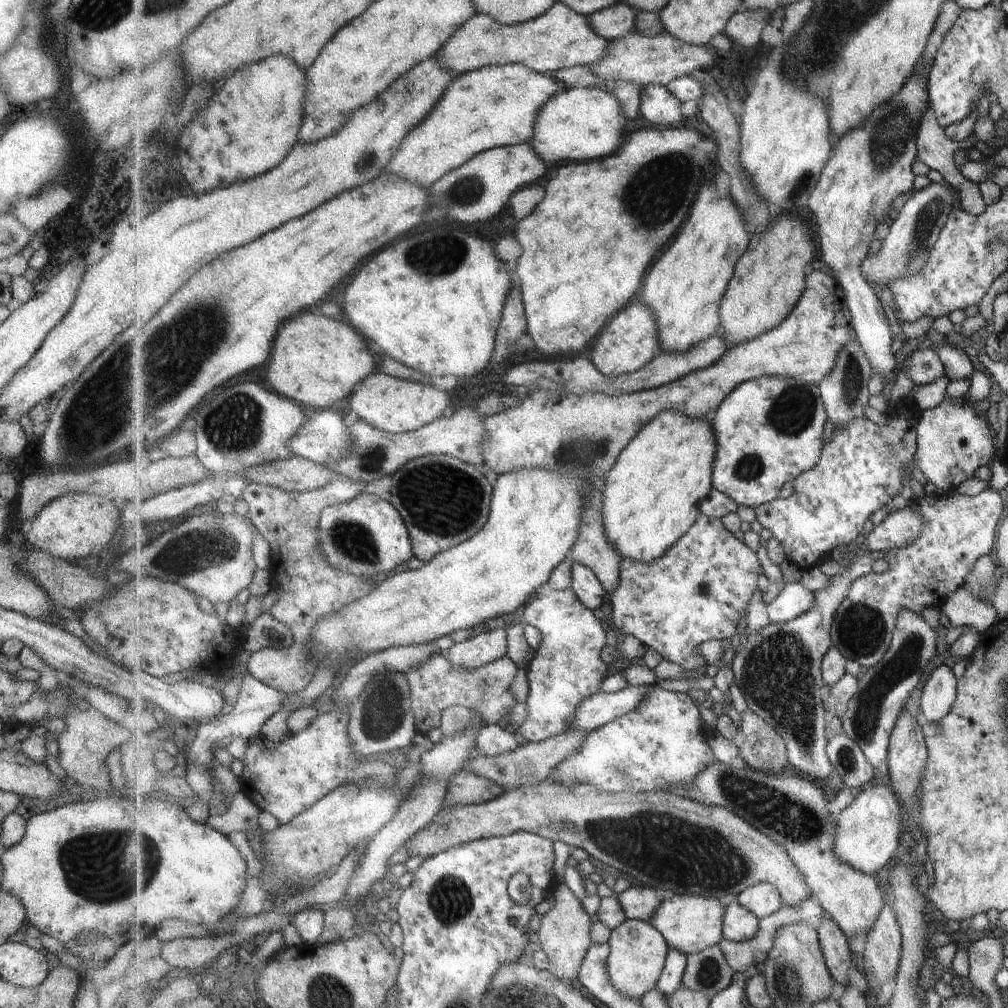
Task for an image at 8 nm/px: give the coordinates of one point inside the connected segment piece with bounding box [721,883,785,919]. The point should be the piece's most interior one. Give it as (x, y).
(764, 899)

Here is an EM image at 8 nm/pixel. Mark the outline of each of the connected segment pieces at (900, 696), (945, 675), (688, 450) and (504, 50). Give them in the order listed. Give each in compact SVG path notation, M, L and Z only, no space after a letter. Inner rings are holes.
M903 609L898 614L894 638L890 650L877 666L867 670L859 680L858 694L851 696L849 708L842 720L844 733L863 749L869 762L879 772L886 769L890 753L890 738L898 716L907 698L917 688L923 676L925 663L935 652L935 639L938 632L913 609Z
M938 665L928 676L922 687L920 710L923 723L943 719L955 703L955 678L949 667Z
M675 411L662 412L661 415L656 416L646 427L642 428L642 431L634 438L630 446L622 452L621 456L618 458L618 463L604 476L603 482L601 483L604 492L602 508L603 524L607 538L614 546L614 549L623 558L631 559L638 563L653 564L661 559L662 556L665 555L675 543L678 543L679 539L682 539L683 536L694 527L694 524L698 522L703 499L706 499L714 488L712 483L712 472L716 453L716 438L710 419L712 419L711 416L709 416L707 420L692 419L687 415L681 415Z
M556 2L544 15L516 25L502 25L493 17L477 13L458 29L448 43L443 45L437 58L445 69L457 75L485 67L515 63L527 65L535 72L547 74L564 68L585 66L597 62L606 53L608 42L598 33L593 18L581 16L565 4Z

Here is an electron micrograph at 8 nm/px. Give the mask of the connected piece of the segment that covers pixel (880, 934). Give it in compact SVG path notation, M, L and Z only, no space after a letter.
M892 906L883 907L874 930L870 932L866 944L865 956L869 962L869 994L871 999L881 990L881 986L896 978L902 966L902 930Z

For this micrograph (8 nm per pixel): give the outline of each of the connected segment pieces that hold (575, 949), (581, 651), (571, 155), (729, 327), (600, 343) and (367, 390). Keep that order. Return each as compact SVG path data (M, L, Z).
M564 883L556 884L552 898L554 900L553 910L543 914L537 932L539 945L549 957L552 964L551 972L566 984L572 984L579 982L579 973L586 960L587 951L594 943L591 940L592 916L583 910L583 906L579 904L579 899Z
M548 585L541 586L531 596L522 620L523 624L537 628L542 640L526 668L530 695L528 714L519 735L526 742L538 743L565 732L568 720L582 700L602 692L601 682L609 664L601 660L601 650L608 644L608 627L598 613L579 600L572 588L558 591Z
M599 87L566 88L538 112L529 144L547 166L605 158L621 148L627 136L626 120L619 99L608 91Z
M795 211L783 212L769 232L751 236L749 250L736 264L734 278L720 304L720 333L733 345L758 339L781 326L806 291L806 276L818 246L815 236L809 236L795 216Z
M641 302L631 304L606 324L598 339L589 346L586 355L605 376L618 377L634 373L646 367L659 352L662 352L658 334L658 324L651 308L647 308Z
M381 371L359 382L349 399L350 408L359 418L391 434L416 431L448 415L450 413L449 404L451 404L451 398L443 390L437 390L423 383L406 381Z

